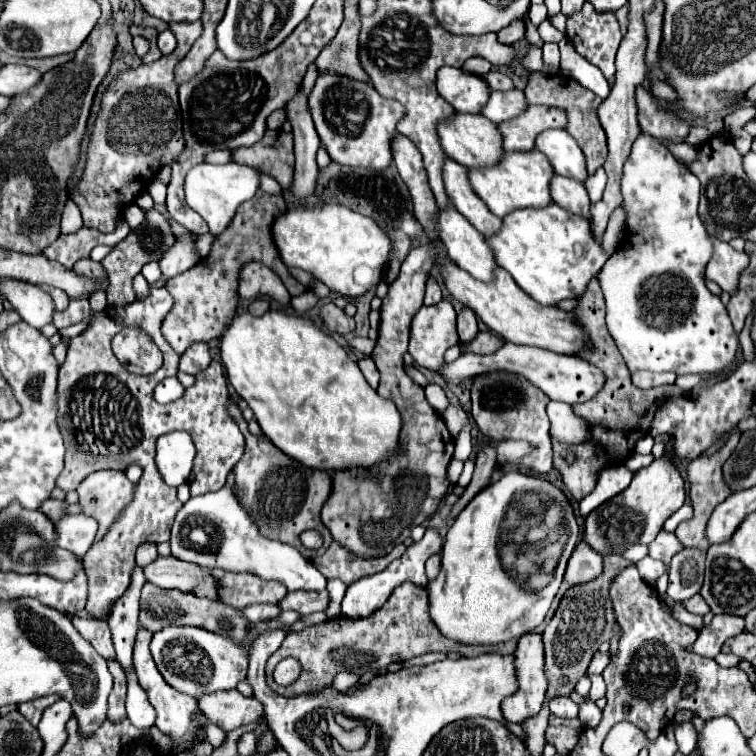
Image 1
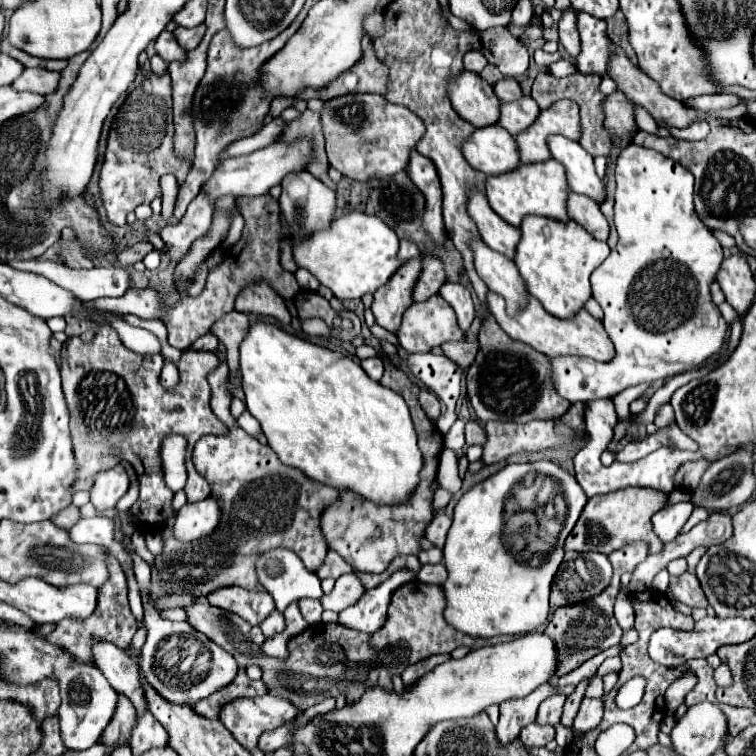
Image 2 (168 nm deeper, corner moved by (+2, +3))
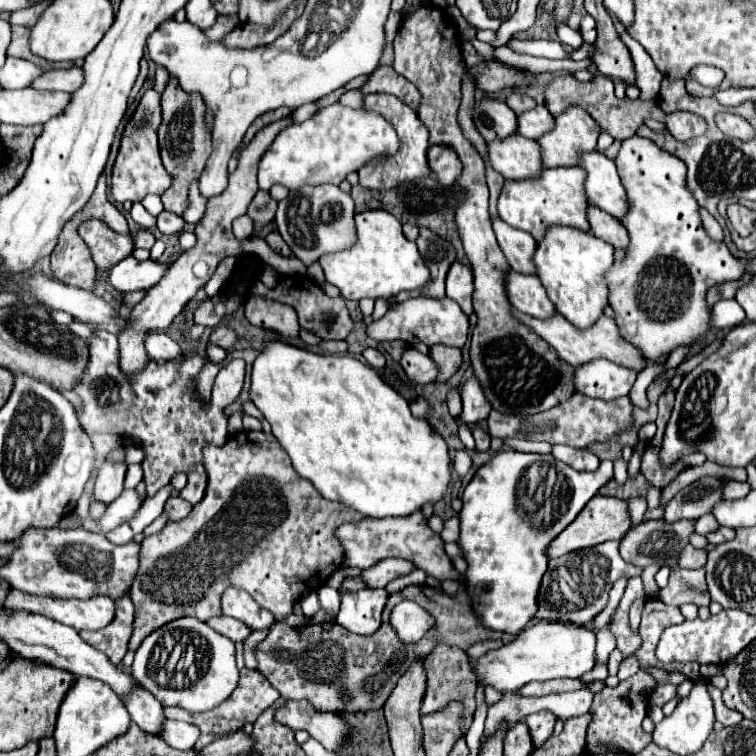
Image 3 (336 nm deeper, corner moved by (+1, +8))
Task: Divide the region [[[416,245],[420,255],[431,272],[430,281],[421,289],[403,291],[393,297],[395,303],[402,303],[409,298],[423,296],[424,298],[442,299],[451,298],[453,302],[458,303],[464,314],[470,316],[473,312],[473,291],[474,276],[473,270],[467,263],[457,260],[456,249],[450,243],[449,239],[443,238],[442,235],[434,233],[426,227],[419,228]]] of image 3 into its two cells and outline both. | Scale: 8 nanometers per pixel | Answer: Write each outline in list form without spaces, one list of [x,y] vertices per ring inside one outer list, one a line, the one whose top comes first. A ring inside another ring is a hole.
[[[426,227],[419,228],[416,245],[420,255],[431,272],[430,281],[421,289],[403,291],[393,297],[395,303],[402,303],[409,298],[423,296],[424,298],[442,299],[445,294],[445,278],[451,264],[457,260],[456,249],[449,239],[434,233]]]
[[[454,261],[445,278],[446,297],[458,303],[464,314],[470,316],[473,312],[473,291],[473,270],[463,261]]]

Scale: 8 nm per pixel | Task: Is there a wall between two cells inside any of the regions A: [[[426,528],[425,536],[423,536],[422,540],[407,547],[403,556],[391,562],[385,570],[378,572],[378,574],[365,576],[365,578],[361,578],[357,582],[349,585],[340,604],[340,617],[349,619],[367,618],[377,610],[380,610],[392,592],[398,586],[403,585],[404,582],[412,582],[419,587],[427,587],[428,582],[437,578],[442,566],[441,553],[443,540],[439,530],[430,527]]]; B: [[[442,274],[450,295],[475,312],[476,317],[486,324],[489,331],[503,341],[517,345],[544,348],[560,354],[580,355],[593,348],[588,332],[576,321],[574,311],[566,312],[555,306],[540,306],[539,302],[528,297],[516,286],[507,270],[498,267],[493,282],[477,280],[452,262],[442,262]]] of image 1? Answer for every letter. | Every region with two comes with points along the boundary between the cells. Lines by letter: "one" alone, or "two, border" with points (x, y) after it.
A: two, border (440, 554), (434, 553), (424, 563), (426, 579), (428, 581)
B: one

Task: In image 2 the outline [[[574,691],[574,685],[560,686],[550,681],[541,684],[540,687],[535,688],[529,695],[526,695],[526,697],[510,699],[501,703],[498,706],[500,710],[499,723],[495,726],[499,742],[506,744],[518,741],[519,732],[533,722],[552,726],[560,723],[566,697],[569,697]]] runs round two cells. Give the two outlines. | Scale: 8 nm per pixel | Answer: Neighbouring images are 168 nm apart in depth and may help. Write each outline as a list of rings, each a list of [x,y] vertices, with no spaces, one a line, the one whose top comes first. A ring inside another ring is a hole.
[[[553,681],[535,688],[526,697],[510,699],[501,703],[499,723],[495,726],[497,738],[501,743],[518,741],[519,732],[530,723],[536,722],[541,702],[552,695],[569,697],[575,691],[574,685],[560,686]]]
[[[559,694],[552,695],[547,697],[547,699],[544,699],[540,704],[536,723],[552,726],[560,723],[565,703],[566,697]]]

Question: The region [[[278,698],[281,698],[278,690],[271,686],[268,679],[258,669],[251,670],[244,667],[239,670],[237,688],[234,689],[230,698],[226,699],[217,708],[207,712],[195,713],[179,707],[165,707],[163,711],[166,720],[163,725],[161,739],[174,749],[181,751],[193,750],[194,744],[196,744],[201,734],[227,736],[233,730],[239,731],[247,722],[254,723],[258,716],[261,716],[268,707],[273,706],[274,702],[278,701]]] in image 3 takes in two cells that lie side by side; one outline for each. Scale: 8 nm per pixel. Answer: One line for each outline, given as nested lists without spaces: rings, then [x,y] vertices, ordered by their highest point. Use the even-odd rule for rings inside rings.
[[[242,668],[239,670],[239,684],[234,689],[230,698],[207,712],[190,712],[183,710],[179,707],[165,707],[163,709],[166,719],[184,721],[190,724],[195,724],[196,727],[201,731],[201,734],[219,734],[221,736],[227,736],[231,731],[239,731],[243,728],[247,722],[254,723],[261,716],[268,707],[273,706],[274,702],[278,701],[280,693],[278,690],[271,686],[268,679],[257,670],[251,670],[249,668]]]
[[[166,719],[161,739],[174,749],[188,751],[193,750],[200,735],[201,731],[195,724]]]

